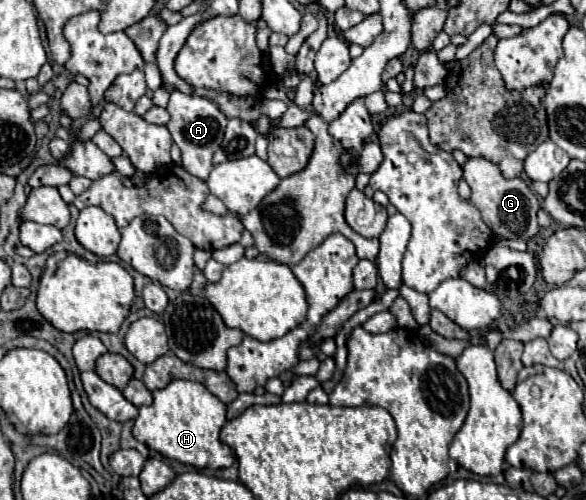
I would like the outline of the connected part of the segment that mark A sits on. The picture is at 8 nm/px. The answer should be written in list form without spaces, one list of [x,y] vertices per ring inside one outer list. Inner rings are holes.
[[[174,90],[170,94],[168,112],[170,112],[170,122],[166,126],[172,134],[174,144],[182,152],[184,170],[206,180],[212,170],[212,156],[220,148],[220,142],[224,138],[224,130],[226,130],[226,122],[228,122],[226,116],[220,112],[220,108],[214,102],[210,102],[206,98],[198,98],[194,94],[184,94],[180,90]]]

